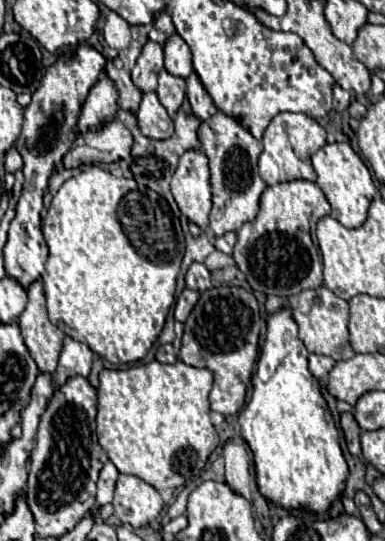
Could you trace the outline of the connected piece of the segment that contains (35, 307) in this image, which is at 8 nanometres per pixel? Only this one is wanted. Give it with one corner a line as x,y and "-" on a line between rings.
34,281
28,285
28,305
18,317
18,325
22,331
22,339
36,361
38,369
54,375
58,365
58,355
62,351
64,333
50,323
46,315
46,299
42,281

